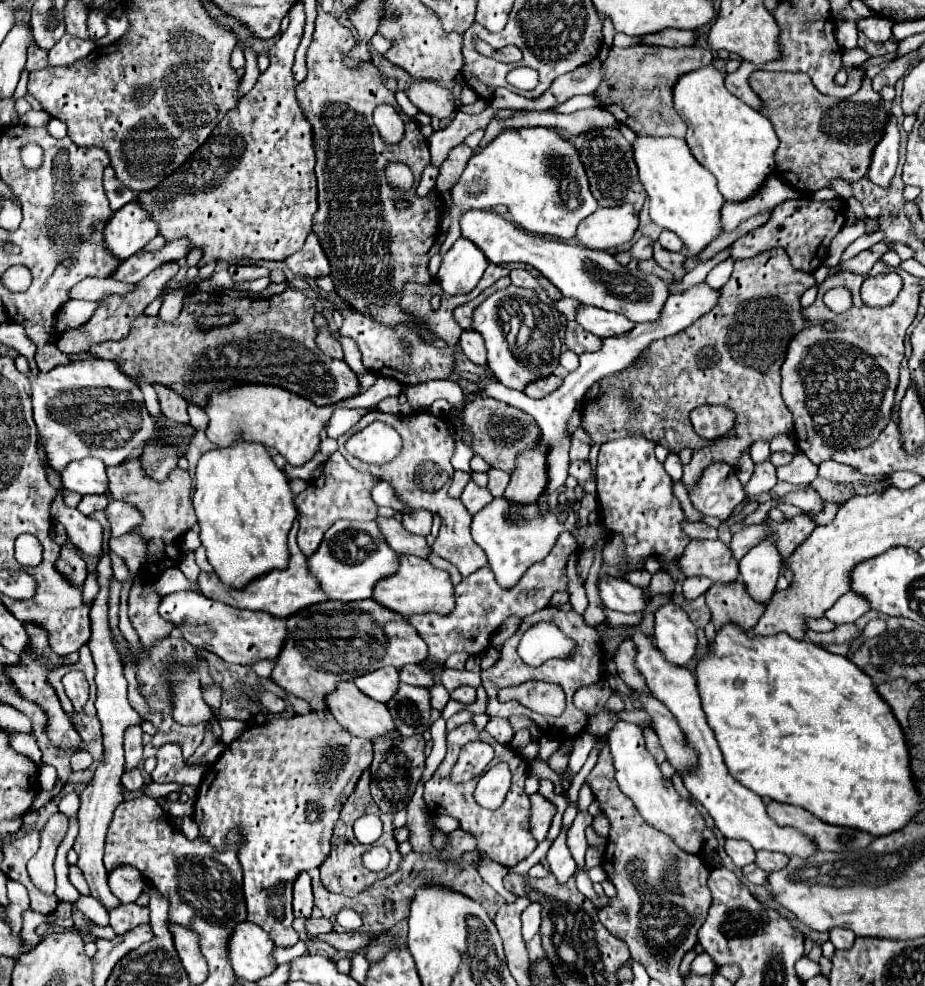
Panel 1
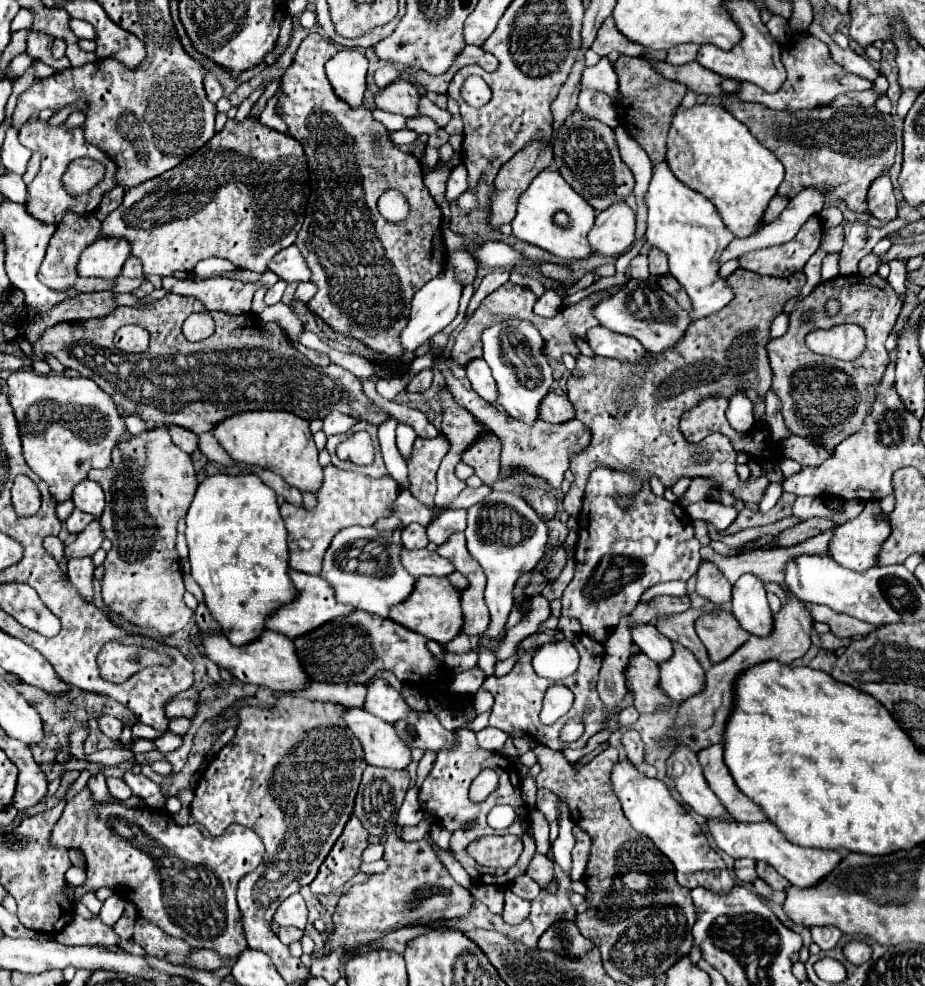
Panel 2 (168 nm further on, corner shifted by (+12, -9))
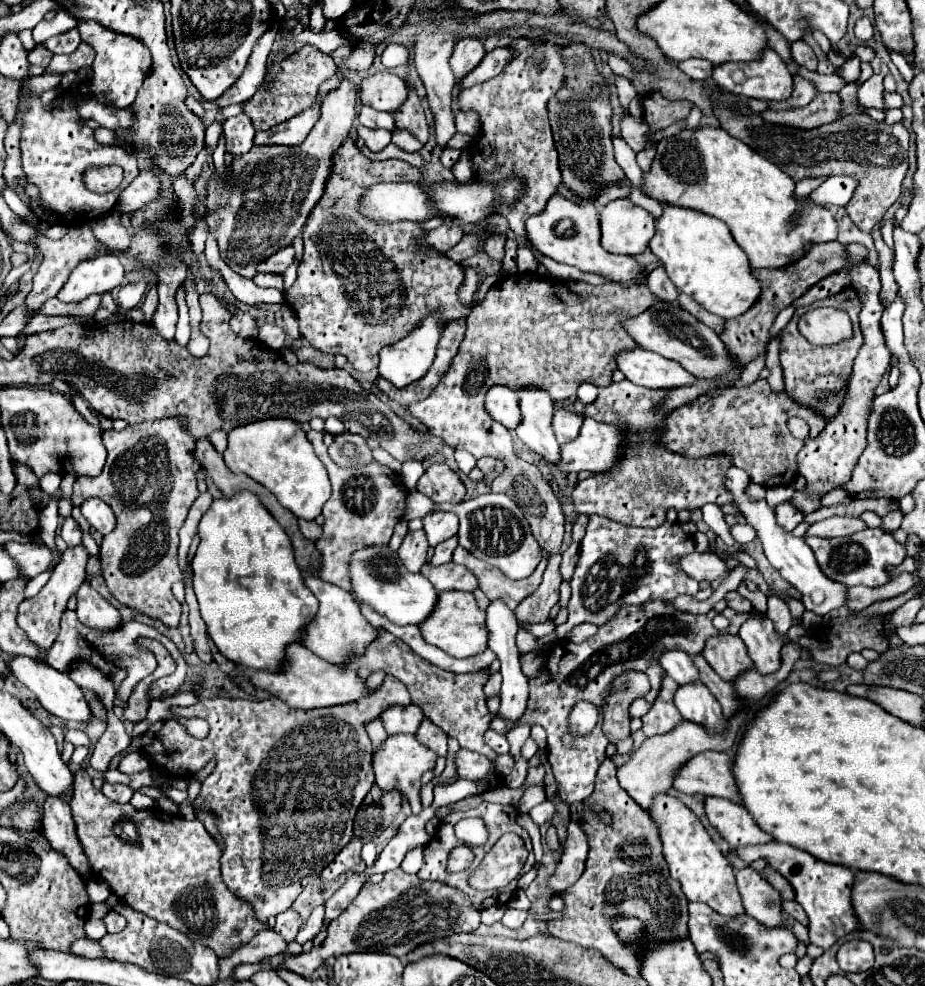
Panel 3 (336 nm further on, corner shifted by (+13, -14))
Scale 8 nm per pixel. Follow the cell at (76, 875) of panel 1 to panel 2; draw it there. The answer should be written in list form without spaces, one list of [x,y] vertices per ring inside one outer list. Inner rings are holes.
[[[82,788],[72,800],[68,800],[66,808],[64,808],[64,814],[62,818],[56,822],[54,830],[52,830],[52,846],[58,846],[58,848],[80,848],[86,859],[86,881],[82,886],[73,886],[66,883],[66,891],[68,898],[74,903],[80,901],[80,898],[88,892],[88,890],[98,890],[102,887],[108,887],[116,890],[122,898],[134,902],[134,906],[138,906],[138,912],[140,916],[144,916],[146,920],[158,924],[162,930],[166,930],[168,936],[176,936],[176,938],[182,938],[186,940],[192,948],[214,948],[220,956],[238,956],[244,948],[248,948],[248,942],[246,942],[246,936],[244,936],[244,930],[242,930],[242,914],[238,910],[238,904],[236,904],[236,886],[238,886],[238,880],[242,876],[246,876],[250,870],[254,870],[262,858],[264,858],[264,846],[262,846],[262,840],[258,838],[258,834],[254,834],[250,828],[244,828],[240,824],[232,824],[230,828],[226,828],[226,832],[218,838],[214,836],[204,836],[200,832],[198,826],[178,826],[168,814],[164,814],[162,810],[156,810],[156,808],[150,808],[150,806],[138,806],[138,808],[128,808],[120,802],[114,802],[114,800],[108,800],[108,802],[94,802],[92,794],[88,788]]]

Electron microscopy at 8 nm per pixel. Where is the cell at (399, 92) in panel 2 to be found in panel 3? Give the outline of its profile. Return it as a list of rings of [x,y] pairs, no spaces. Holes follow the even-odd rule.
[[[383,71],[361,81],[361,101],[377,111],[395,113],[409,97],[409,87],[397,75]]]

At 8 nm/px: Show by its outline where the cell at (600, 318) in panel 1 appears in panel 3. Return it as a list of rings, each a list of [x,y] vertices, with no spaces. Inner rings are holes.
[[[641,347],[625,349],[615,355],[617,369],[635,385],[649,389],[669,389],[695,383],[695,377],[679,363],[669,361],[657,353],[649,353]]]

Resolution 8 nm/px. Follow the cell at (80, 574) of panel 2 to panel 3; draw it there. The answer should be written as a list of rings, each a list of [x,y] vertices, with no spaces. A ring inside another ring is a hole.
[[[87,581],[81,583],[75,597],[77,597],[77,617],[81,623],[97,631],[111,631],[119,627],[121,623],[119,611],[111,603],[107,603]]]

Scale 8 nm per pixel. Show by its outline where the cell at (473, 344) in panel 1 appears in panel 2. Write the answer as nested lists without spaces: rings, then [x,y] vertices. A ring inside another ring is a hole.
[[[472,360],[466,366],[468,380],[472,382],[472,388],[490,404],[498,404],[498,388],[494,382],[494,376],[490,374],[490,366],[486,366],[484,360]]]

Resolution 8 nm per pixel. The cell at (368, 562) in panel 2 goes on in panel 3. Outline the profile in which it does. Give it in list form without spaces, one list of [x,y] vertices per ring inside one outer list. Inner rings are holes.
[[[369,545],[357,549],[349,561],[349,579],[351,595],[357,603],[373,607],[379,615],[387,617],[395,625],[417,625],[429,611],[433,611],[437,601],[437,591],[433,585],[419,573],[409,573],[401,563],[397,551],[389,545]]]

